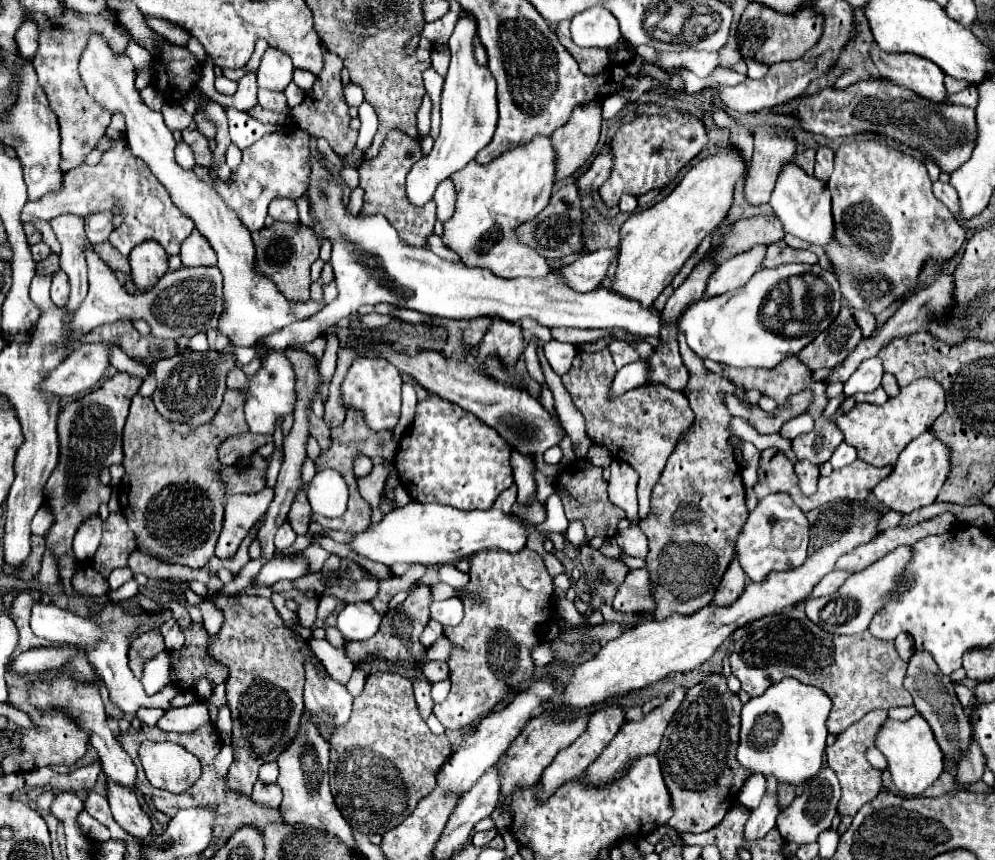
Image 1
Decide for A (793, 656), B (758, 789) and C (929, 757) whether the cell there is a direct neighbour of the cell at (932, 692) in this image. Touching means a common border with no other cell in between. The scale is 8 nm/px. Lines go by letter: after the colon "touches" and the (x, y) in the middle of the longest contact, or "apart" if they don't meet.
A: touches (905, 687)
B: apart
C: touches (932, 732)

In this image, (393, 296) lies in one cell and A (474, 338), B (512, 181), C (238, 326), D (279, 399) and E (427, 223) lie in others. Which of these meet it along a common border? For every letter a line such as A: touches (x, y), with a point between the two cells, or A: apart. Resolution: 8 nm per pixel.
A: touches (486, 315)
B: touches (505, 277)
C: touches (309, 316)
D: touches (276, 350)
E: touches (395, 230)

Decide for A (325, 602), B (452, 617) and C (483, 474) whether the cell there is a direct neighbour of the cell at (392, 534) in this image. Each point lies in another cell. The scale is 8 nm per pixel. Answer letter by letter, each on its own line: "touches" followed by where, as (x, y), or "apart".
A: apart
B: apart
C: touches (450, 505)

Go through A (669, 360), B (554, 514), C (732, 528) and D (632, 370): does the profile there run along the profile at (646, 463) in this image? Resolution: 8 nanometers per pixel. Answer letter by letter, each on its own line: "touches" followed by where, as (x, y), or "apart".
A: touches (666, 385)
B: apart
C: touches (657, 481)
D: touches (624, 391)

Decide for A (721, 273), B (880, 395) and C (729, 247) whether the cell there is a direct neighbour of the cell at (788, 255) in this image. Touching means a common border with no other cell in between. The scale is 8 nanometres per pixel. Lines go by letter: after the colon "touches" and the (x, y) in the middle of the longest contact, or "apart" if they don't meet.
A: touches (764, 257)
B: apart
C: touches (774, 242)

